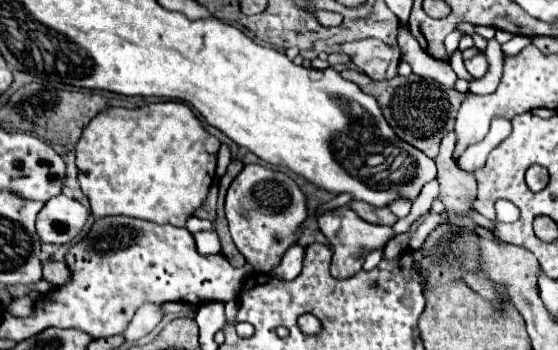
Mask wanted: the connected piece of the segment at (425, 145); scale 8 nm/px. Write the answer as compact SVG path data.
M342 70L342 78L358 84L362 88L362 92L374 96L382 108L386 122L396 132L396 136L406 140L408 144L412 144L414 148L418 148L420 152L424 152L430 158L438 156L438 146L444 136L442 132L446 130L446 114L456 114L462 100L466 98L464 94L460 94L452 88L446 88L434 80L424 80L416 74L410 74L408 78L394 76L392 80L376 82L376 80L370 80L362 72Z

